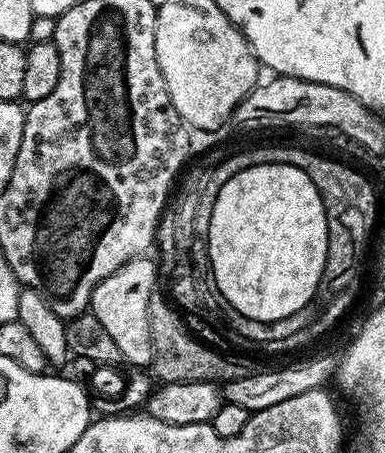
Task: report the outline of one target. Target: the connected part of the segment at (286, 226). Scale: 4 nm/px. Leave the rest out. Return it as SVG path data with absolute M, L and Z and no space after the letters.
M265 164L248 167L232 176L216 196L215 207L211 209L212 219L210 230L206 233L206 246L210 252L210 272L214 282L218 284L218 290L222 293L222 298L227 301L232 308L240 311L248 319L257 321L275 321L284 319L296 311L307 308L311 304L310 300L316 297L322 284L322 272L326 266L326 256L328 255L328 223L324 215L324 203L320 199L320 191L312 183L312 179L302 169L288 164Z

